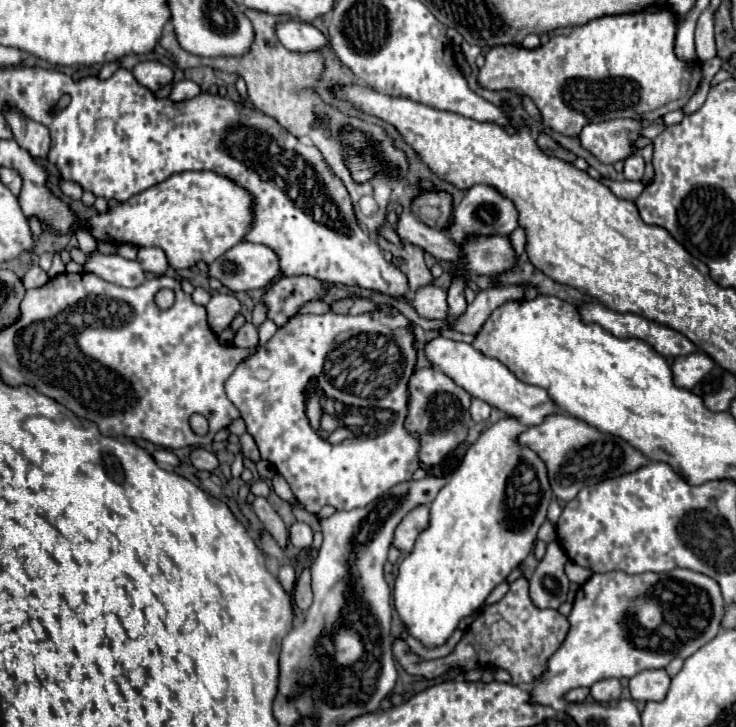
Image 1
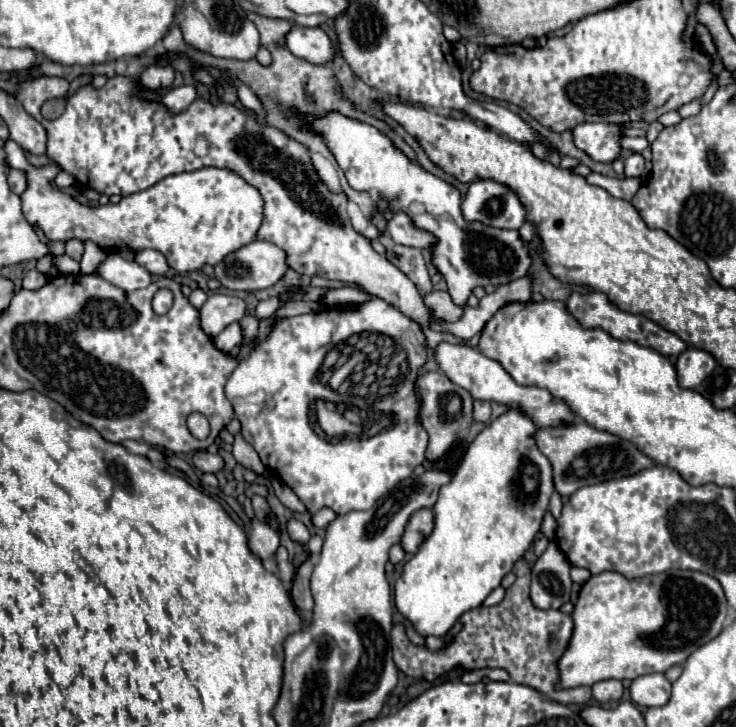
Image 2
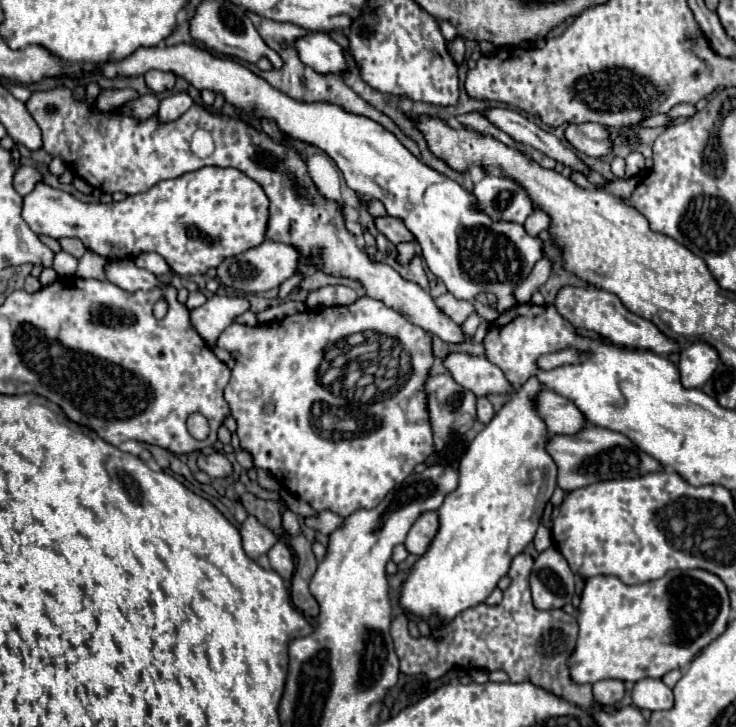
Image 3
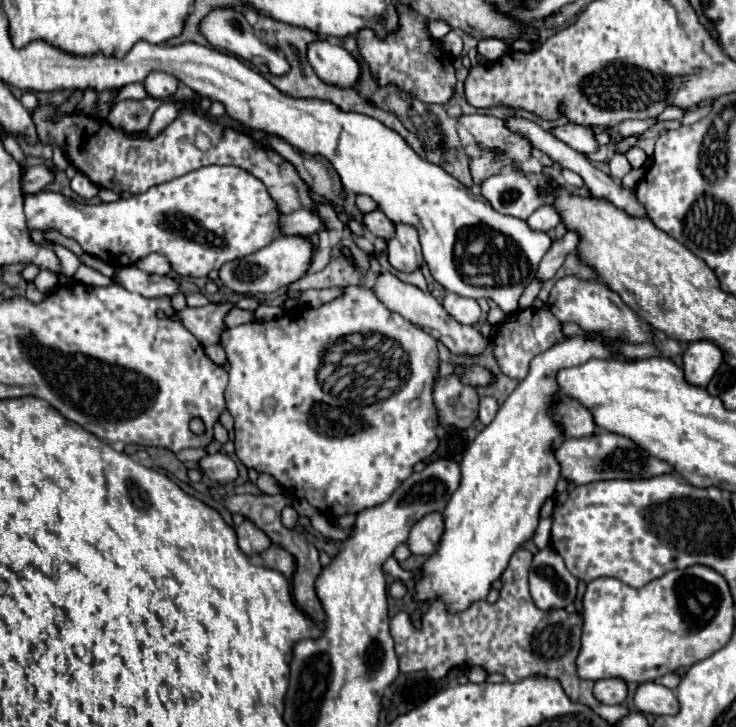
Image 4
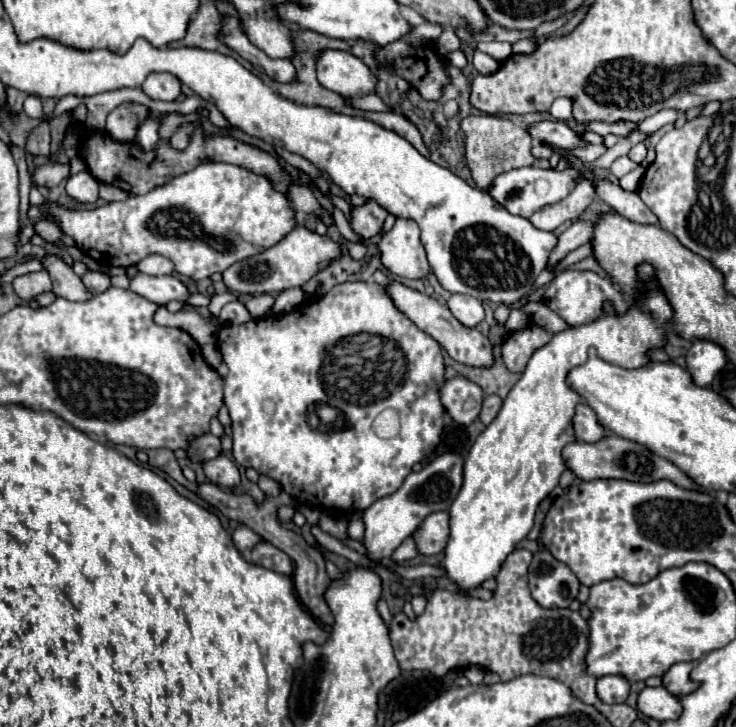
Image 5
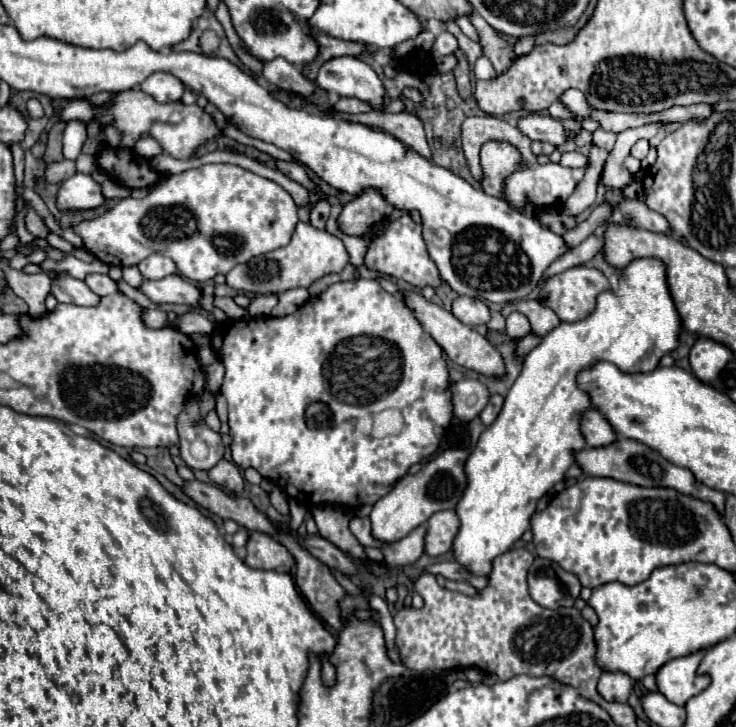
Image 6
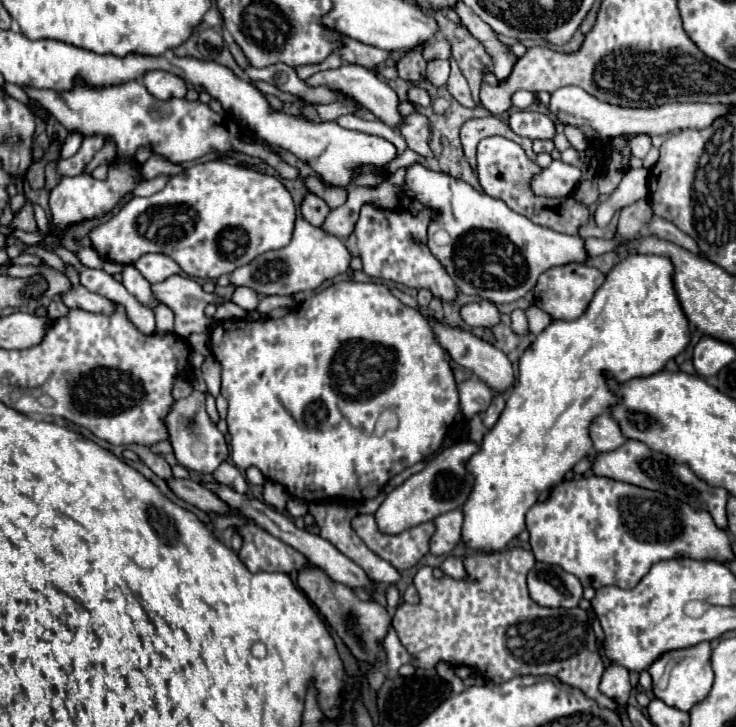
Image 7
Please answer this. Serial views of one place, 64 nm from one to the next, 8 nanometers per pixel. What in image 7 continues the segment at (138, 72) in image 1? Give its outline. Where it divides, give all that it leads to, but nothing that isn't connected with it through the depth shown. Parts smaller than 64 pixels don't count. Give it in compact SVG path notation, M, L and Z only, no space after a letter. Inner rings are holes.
M154 70L148 72L142 80L142 84L148 88L148 92L152 96L156 96L158 100L168 100L168 98L184 98L186 94L186 84L182 78L170 74L170 72L162 72L162 70Z

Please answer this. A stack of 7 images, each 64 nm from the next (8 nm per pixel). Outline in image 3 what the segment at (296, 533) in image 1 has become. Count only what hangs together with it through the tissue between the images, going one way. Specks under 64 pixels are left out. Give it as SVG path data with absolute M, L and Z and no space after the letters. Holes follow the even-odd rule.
M290 510L284 512L284 516L282 516L282 526L284 526L284 530L286 530L290 536L298 536L298 534L302 534L300 520L298 520L298 516L296 516L294 512L290 512Z

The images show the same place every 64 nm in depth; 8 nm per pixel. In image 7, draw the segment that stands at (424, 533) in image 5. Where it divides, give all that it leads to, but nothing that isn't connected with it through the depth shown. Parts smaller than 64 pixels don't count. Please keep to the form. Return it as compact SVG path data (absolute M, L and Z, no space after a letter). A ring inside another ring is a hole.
M452 510L436 516L434 520L434 534L430 540L430 552L436 556L452 552L452 548L460 542L460 530L462 530L462 512Z

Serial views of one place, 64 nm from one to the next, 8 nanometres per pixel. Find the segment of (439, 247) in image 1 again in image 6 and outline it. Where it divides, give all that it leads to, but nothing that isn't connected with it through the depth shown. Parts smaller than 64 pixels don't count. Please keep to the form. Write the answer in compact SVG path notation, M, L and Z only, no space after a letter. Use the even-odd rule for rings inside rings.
M364 190L364 194L356 196L354 202L348 202L340 216L338 226L344 234L350 236L366 236L374 230L378 222L390 216L392 206L380 196L378 190Z

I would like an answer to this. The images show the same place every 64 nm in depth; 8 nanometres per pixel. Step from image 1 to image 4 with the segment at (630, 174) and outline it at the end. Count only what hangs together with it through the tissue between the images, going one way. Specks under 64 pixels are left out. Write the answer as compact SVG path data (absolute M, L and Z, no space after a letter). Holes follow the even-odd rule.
M630 148L630 150L626 152L626 158L628 158L628 162L630 162L632 168L644 168L646 162L648 162L648 156L646 156L644 150L640 150L640 148Z

